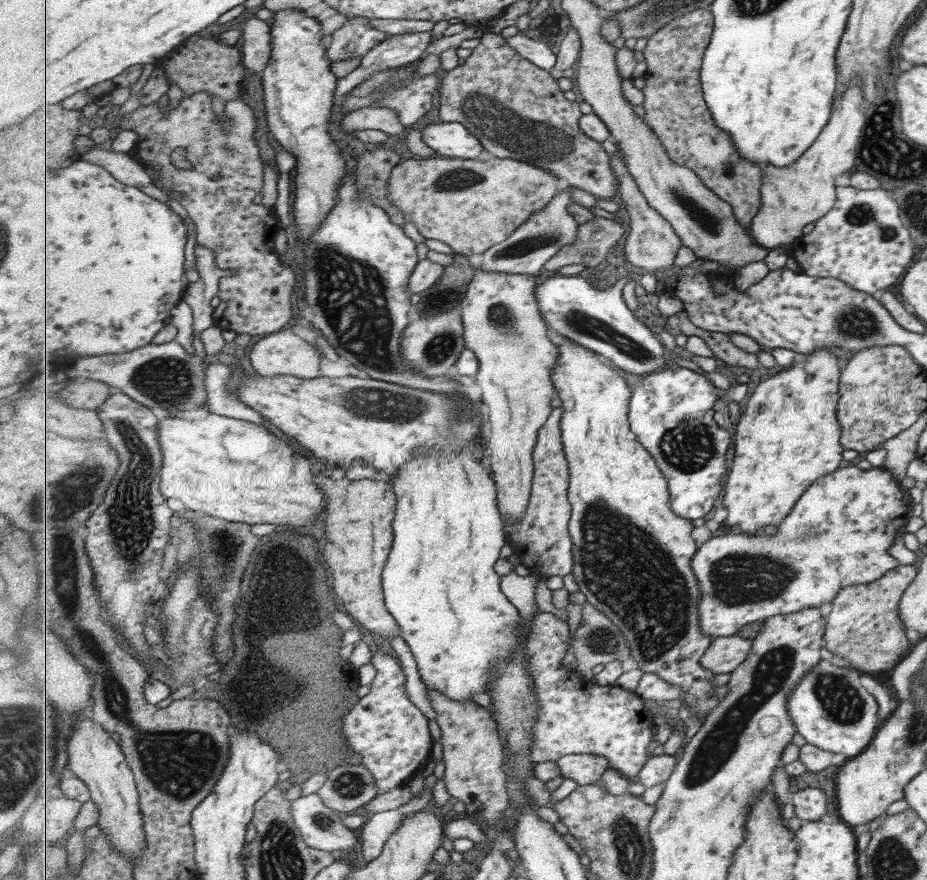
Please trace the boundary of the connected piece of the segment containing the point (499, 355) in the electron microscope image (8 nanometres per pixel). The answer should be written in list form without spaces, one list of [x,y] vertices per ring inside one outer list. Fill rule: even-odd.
[[[474,263],[474,268],[476,270],[476,275],[475,278],[472,280],[472,283],[468,286],[466,296],[462,300],[459,310],[462,313],[462,319],[463,319],[463,326],[466,327],[466,334],[465,334],[465,339],[466,339],[466,349],[462,352],[462,356],[459,357],[459,360],[457,361],[457,364],[454,364],[454,372],[458,373],[459,375],[463,376],[470,376],[475,378],[476,384],[480,387],[482,390],[482,402],[486,405],[486,407],[489,409],[489,422],[487,422],[487,426],[485,426],[485,434],[487,434],[487,450],[488,453],[490,454],[489,457],[489,465],[491,470],[494,471],[495,473],[495,483],[497,483],[497,487],[499,488],[499,493],[498,493],[498,503],[499,503],[499,510],[501,510],[502,516],[504,517],[504,526],[505,526],[505,518],[514,518],[514,520],[520,520],[521,518],[524,518],[526,510],[528,509],[528,506],[530,505],[530,498],[532,495],[532,486],[534,485],[534,449],[535,446],[538,445],[538,433],[539,430],[543,429],[543,426],[546,425],[547,419],[550,418],[551,412],[554,409],[552,406],[552,402],[555,400],[555,398],[558,396],[558,390],[556,389],[555,383],[551,380],[551,372],[554,372],[556,369],[557,363],[558,363],[558,358],[560,357],[560,348],[557,347],[557,345],[551,343],[551,338],[549,338],[549,330],[547,330],[547,323],[546,319],[542,316],[542,311],[539,308],[538,305],[538,299],[537,299],[537,282],[533,279],[534,275],[533,274],[508,274],[507,272],[490,272],[490,270],[482,270],[480,268],[480,265],[477,265]]]

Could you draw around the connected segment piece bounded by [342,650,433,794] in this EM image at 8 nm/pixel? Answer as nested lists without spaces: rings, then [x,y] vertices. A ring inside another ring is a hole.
[[[383,650],[374,652],[372,666],[376,669],[376,676],[370,683],[370,693],[360,700],[359,706],[355,706],[345,716],[345,720],[342,720],[342,734],[346,738],[346,744],[361,756],[361,763],[373,773],[378,794],[385,794],[399,788],[400,785],[409,784],[413,774],[427,766],[431,758],[433,736],[429,732],[428,716],[410,700],[410,695],[407,694],[408,676],[404,666]]]

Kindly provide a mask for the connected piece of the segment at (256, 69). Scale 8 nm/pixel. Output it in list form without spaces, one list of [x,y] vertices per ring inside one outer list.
[[[253,17],[245,21],[242,29],[243,64],[249,72],[262,75],[267,70],[272,55],[269,22]]]

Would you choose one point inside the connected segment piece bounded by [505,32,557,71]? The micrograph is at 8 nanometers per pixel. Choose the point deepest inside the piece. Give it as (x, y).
(542, 54)

